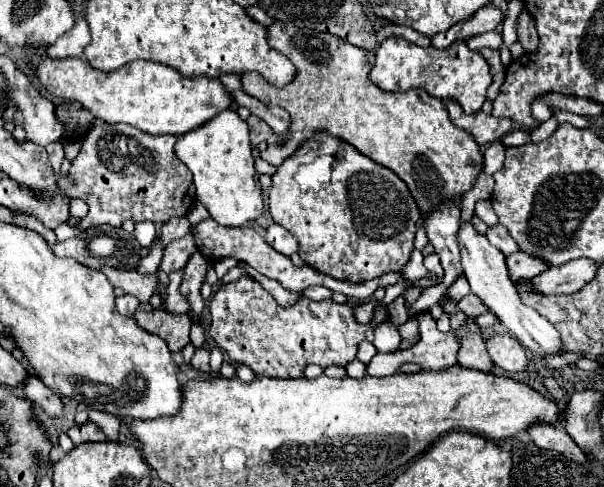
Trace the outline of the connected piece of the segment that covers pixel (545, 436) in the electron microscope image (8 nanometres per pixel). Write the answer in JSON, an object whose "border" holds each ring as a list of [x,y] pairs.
{"border":[[[536,425],[528,429],[532,441],[542,447],[542,449],[552,449],[562,453],[568,459],[574,459],[574,463],[584,465],[586,463],[586,453],[572,441],[572,437],[560,427],[552,427],[552,425]]]}

